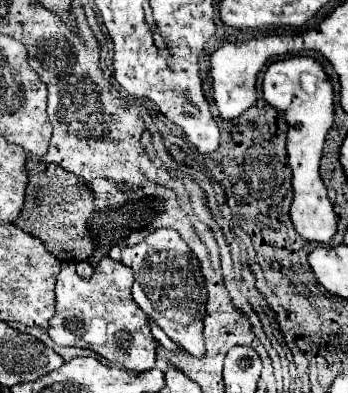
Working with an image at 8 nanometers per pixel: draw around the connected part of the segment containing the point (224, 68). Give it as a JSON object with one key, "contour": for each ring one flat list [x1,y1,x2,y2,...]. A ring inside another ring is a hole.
{"contour":[[267,35,261,39,253,39,249,43,241,43,241,45,223,45,221,49,217,49,209,63,211,63,211,83,213,83,213,95,215,95,215,105,219,109,221,119,225,121,233,121,237,119,241,113,245,113,255,101,257,101,257,91,255,91,255,81,259,71,263,69,263,65,277,55,287,55,295,51,295,37,287,37,287,35]]}

